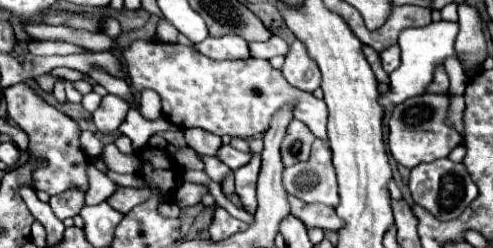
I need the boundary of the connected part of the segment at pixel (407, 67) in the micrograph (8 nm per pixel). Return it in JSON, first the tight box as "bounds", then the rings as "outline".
{"bounds":[379,21,457,109],"outline":[[[439,21],[439,23],[429,23],[425,27],[409,27],[403,29],[399,35],[399,47],[401,47],[401,65],[397,71],[391,73],[391,83],[389,83],[389,91],[385,95],[379,97],[379,103],[383,103],[385,109],[395,107],[399,103],[403,103],[409,97],[415,95],[423,95],[425,87],[431,83],[431,75],[435,65],[441,65],[445,61],[445,57],[453,55],[455,57],[455,37],[457,37],[457,23],[447,23],[447,21]]]}

